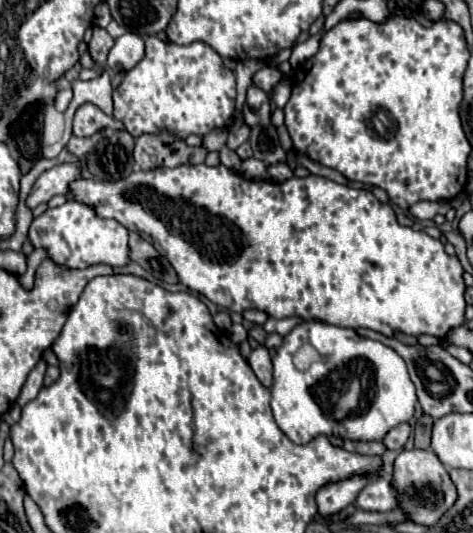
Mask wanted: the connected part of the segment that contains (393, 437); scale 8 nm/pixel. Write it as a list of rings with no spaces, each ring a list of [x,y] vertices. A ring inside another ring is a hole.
[[[401,423],[399,427],[395,427],[395,429],[391,429],[391,431],[387,433],[387,439],[383,439],[383,443],[387,445],[387,449],[397,449],[397,451],[401,451],[403,445],[407,443],[409,435],[411,435],[411,425],[409,425],[409,423]]]

